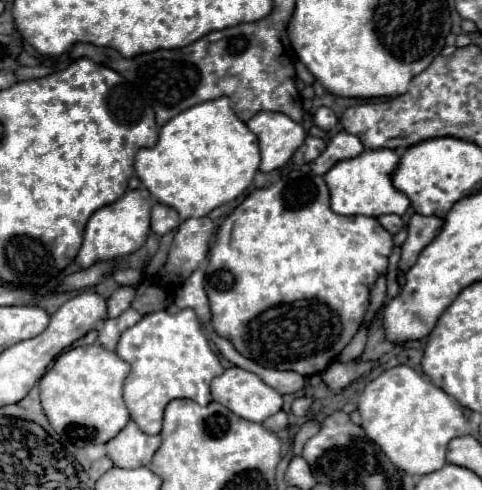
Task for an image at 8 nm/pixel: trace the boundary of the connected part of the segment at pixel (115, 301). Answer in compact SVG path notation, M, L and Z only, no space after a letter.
M119 287L109 299L107 299L107 317L119 317L125 309L131 307L131 301L135 299L135 287Z

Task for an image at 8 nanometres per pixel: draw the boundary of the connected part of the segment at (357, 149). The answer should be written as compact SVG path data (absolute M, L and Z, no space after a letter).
M339 131L327 145L327 149L309 163L311 171L315 175L325 175L335 163L345 161L345 159L353 159L355 155L363 153L363 145L355 135L349 135L345 131Z

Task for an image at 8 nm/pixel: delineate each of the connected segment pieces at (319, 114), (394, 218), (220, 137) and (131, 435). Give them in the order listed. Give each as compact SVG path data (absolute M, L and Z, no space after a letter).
M319 107L313 115L313 123L321 129L321 131L331 131L337 125L337 115L333 113L333 109L329 107Z
M381 215L381 217L379 217L379 223L381 223L391 235L399 233L401 227L403 227L403 219L401 219L399 215Z
M219 97L167 121L157 145L135 155L135 173L159 203L173 207L181 219L189 219L205 217L215 207L235 201L251 185L259 163L257 137L233 113L229 99Z
M129 421L117 437L105 443L107 457L113 461L115 467L131 469L131 467L145 467L151 463L155 451L159 449L161 437L159 435L145 435L133 421Z

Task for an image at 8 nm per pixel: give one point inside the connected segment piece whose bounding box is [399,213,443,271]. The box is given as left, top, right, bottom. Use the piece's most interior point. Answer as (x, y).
(422, 229)

